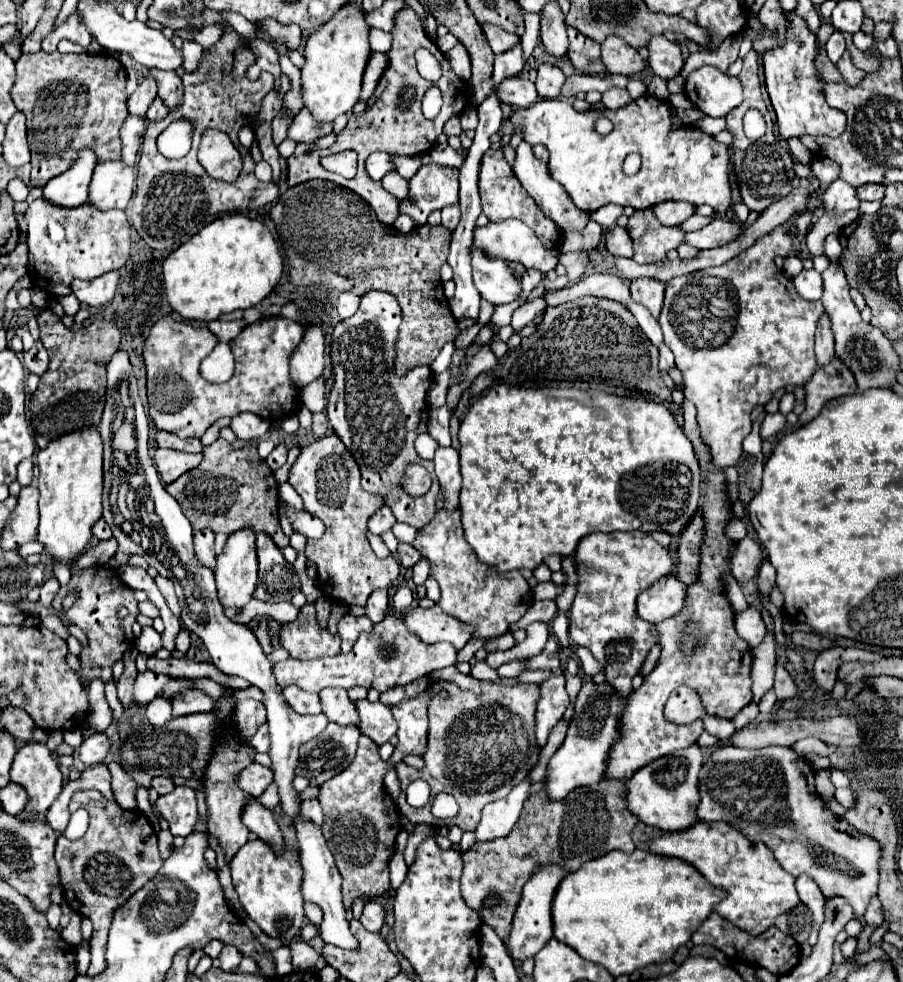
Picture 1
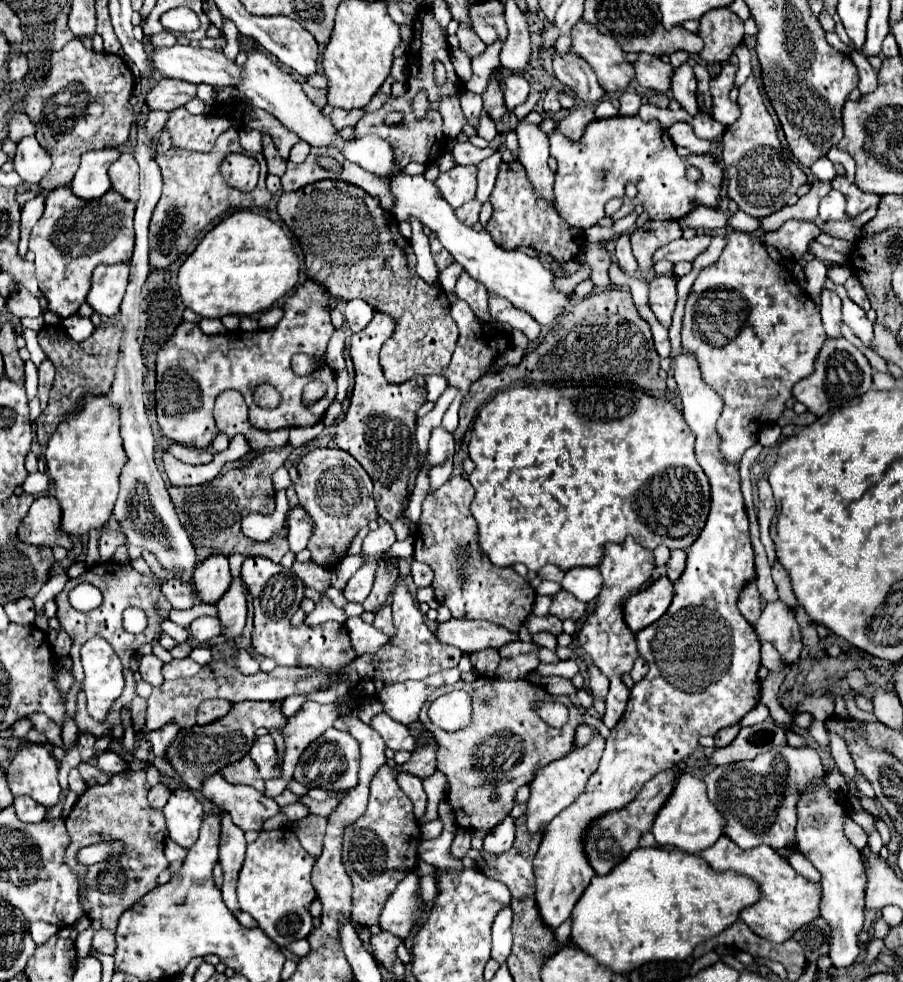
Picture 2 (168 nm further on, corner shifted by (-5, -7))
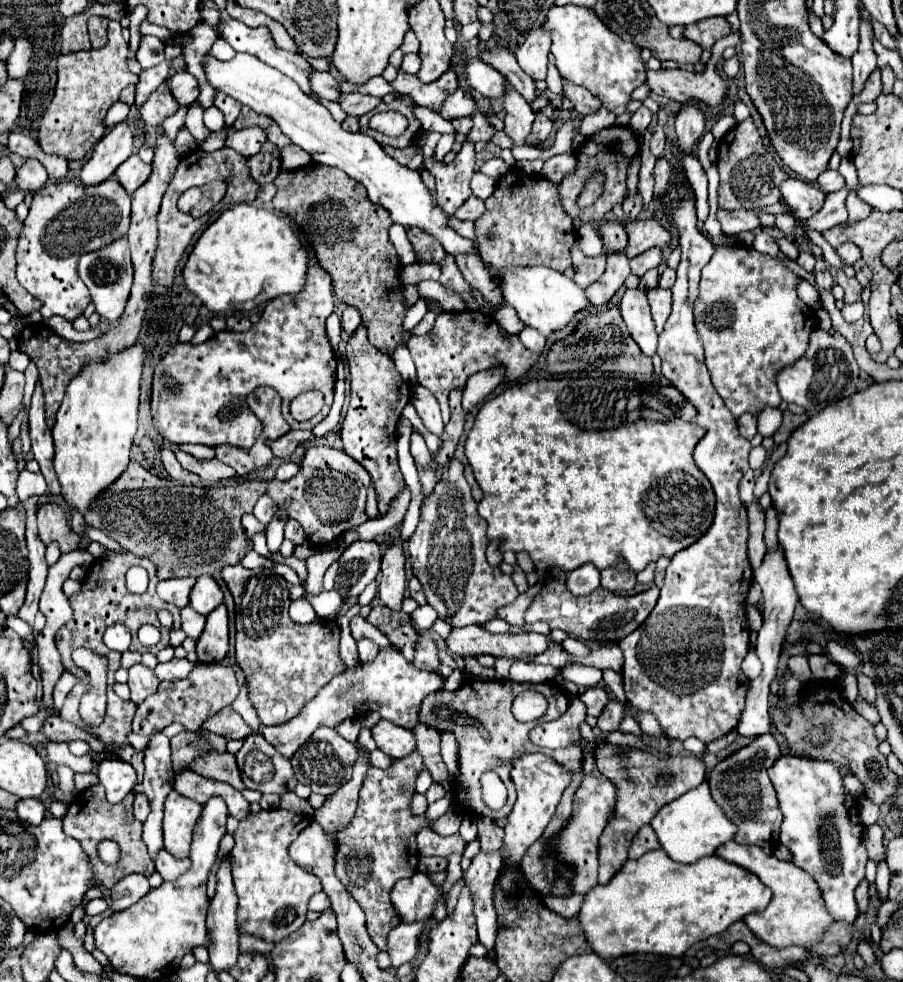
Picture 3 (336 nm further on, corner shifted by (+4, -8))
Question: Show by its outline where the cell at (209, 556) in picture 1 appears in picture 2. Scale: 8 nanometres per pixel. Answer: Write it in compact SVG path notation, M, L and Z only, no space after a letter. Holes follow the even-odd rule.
M214 556L212 560L204 560L204 564L198 564L194 570L194 582L200 602L216 604L232 582L228 558Z

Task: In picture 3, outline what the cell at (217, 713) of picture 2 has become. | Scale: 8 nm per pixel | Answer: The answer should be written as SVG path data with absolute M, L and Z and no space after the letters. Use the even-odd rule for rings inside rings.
M233 707L221 709L215 717L203 721L201 727L211 733L223 735L227 739L245 739L247 735L251 735L251 727L241 719L239 713L233 711Z

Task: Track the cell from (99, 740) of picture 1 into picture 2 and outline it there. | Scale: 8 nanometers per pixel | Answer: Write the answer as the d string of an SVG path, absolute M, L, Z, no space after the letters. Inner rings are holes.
M112 750L100 754L100 756L96 758L96 764L98 764L100 770L104 770L104 772L110 774L110 776L122 774L122 772L126 772L126 770L128 770L128 772L132 770L130 764L126 764L126 760L124 760L122 756L118 756L116 752L112 752Z

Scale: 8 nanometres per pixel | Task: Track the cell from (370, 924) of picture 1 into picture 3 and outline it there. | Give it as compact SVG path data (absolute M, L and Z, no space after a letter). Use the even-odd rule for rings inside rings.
M417 871L413 877L399 879L391 889L391 905L401 923L421 923L433 909L441 891L431 883L427 873Z

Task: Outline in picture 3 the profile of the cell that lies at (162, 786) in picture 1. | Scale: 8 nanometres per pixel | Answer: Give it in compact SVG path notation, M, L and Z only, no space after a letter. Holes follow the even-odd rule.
M137 793L135 803L133 803L133 815L135 815L135 819L145 821L147 815L149 815L149 811L151 811L151 803L147 801L147 795L145 793Z

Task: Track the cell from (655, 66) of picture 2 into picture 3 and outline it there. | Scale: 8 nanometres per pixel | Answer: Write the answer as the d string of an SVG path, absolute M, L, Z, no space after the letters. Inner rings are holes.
M657 69L647 71L645 85L651 93L673 101L703 101L707 105L719 105L725 97L725 81L715 69L703 69L701 73L687 69Z

